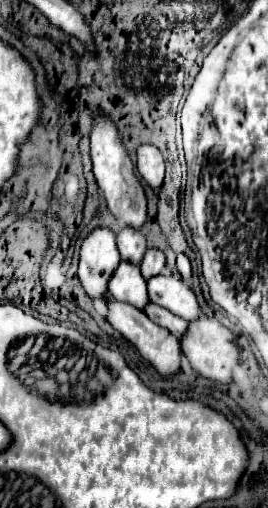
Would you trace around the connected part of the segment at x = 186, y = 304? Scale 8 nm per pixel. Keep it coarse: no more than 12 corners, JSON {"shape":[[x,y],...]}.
{"shape":[[152,277],[152,303],[186,319],[202,315],[194,291],[176,277]]}

